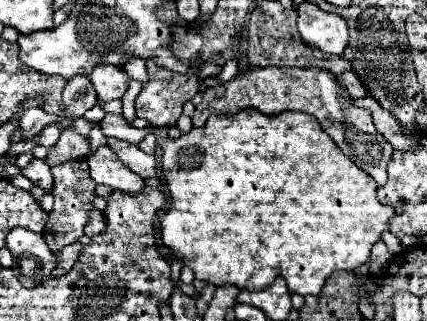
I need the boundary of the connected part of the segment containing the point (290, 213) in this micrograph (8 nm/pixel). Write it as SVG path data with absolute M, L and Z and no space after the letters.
M241 110L233 116L213 116L211 120L205 122L201 128L193 128L187 134L181 134L177 140L167 138L161 144L163 156L161 156L161 176L167 184L171 204L161 216L161 242L171 248L185 266L189 266L195 272L195 278L205 280L207 284L213 286L237 286L241 290L259 290L261 286L267 286L273 282L277 276L283 276L287 280L287 288L293 294L309 296L309 294L319 294L325 280L335 272L335 270L355 270L361 264L369 260L369 252L377 240L381 240L381 232L389 230L389 220L397 214L397 208L393 206L383 206L375 192L375 180L365 174L361 168L357 168L339 148L337 144L321 130L321 126L311 118L309 114L303 112L283 112L277 116L265 116L259 114L259 110Z

